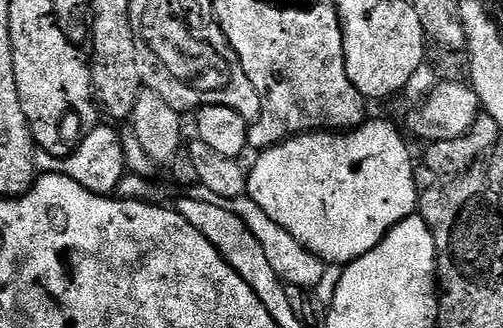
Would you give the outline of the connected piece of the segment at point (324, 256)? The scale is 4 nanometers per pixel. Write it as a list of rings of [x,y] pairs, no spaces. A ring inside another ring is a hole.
[[[368,120],[365,121],[364,125],[347,132],[297,134],[295,138],[288,138],[285,142],[279,142],[268,150],[259,151],[257,158],[260,159],[253,164],[252,170],[250,166],[247,171],[247,197],[252,198],[254,204],[258,204],[258,208],[262,208],[262,212],[266,212],[266,216],[270,216],[270,220],[274,220],[274,224],[278,224],[278,228],[286,228],[286,232],[290,232],[290,236],[294,236],[294,240],[298,240],[298,244],[302,244],[307,250],[314,252],[314,256],[318,256],[325,264],[332,264],[332,262],[347,264],[366,256],[366,252],[373,250],[399,222],[411,218],[417,213],[418,189],[416,190],[416,170],[412,167],[412,154],[408,151],[408,146],[404,143],[403,136],[388,122],[372,122],[372,120]]]

